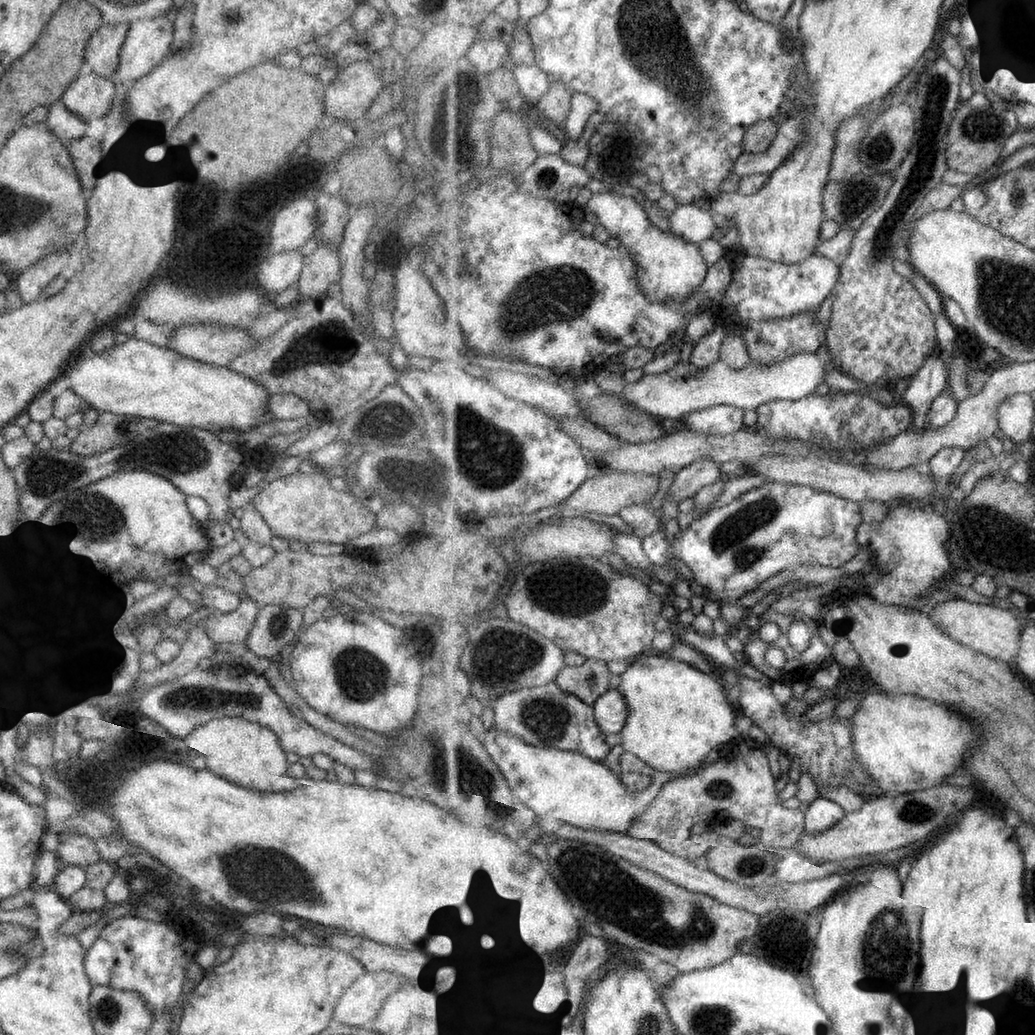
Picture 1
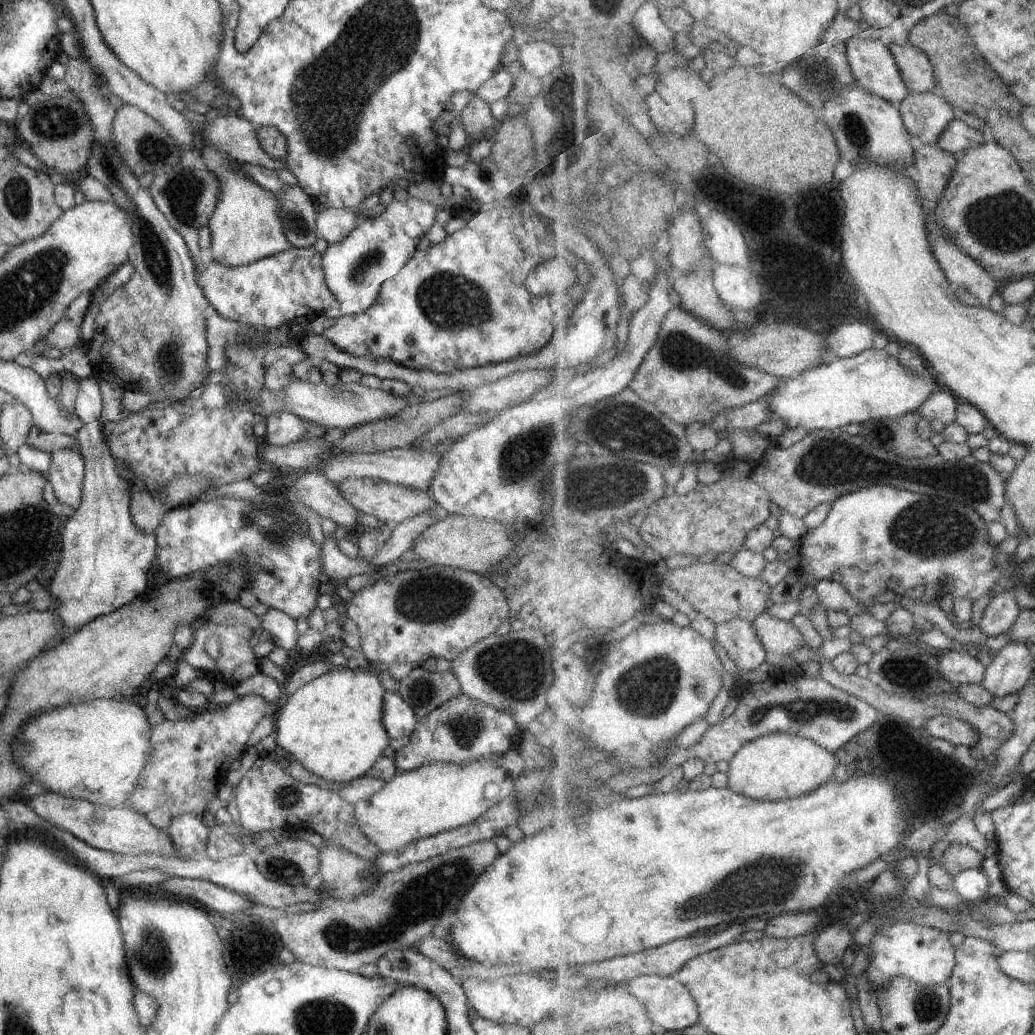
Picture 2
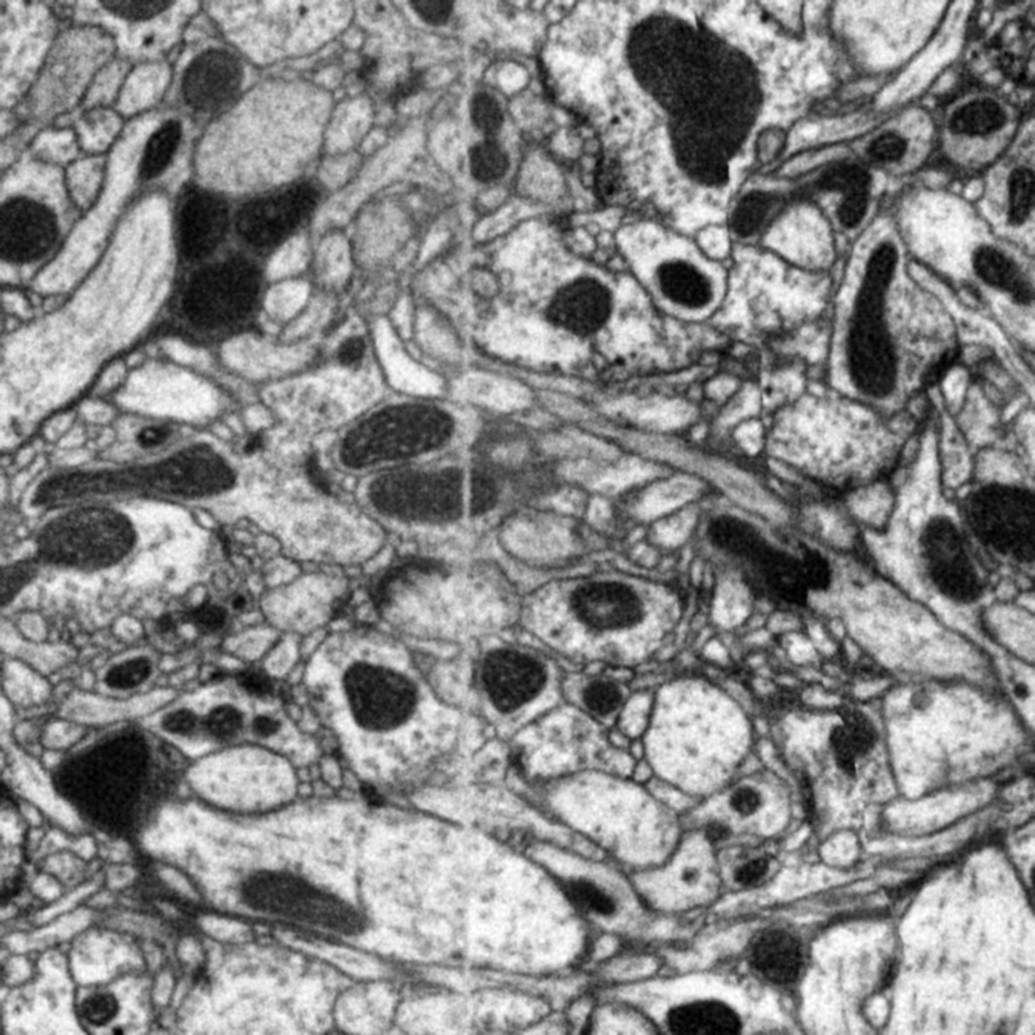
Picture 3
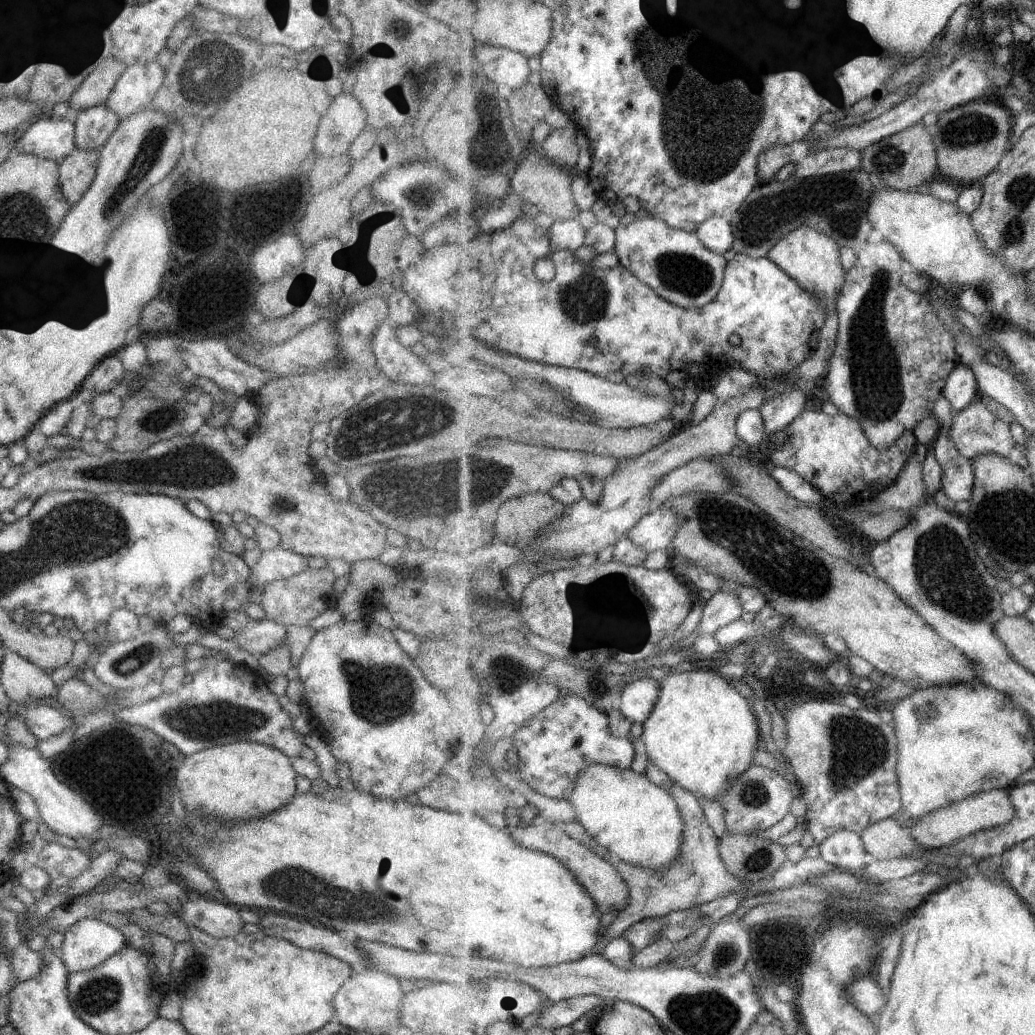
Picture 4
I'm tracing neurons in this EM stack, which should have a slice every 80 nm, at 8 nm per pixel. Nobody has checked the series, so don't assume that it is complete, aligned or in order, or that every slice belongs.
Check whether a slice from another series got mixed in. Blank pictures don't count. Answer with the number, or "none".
none

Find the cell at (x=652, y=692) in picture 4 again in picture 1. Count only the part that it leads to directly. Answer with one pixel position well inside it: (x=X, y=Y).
(x=611, y=710)

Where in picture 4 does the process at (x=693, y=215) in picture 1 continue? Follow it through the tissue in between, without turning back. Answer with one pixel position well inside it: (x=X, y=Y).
(x=718, y=234)

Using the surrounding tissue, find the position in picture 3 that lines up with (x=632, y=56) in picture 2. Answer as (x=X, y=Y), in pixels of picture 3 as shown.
(x=414, y=71)

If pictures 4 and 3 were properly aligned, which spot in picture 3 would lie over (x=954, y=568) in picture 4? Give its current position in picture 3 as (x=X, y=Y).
(x=952, y=558)

